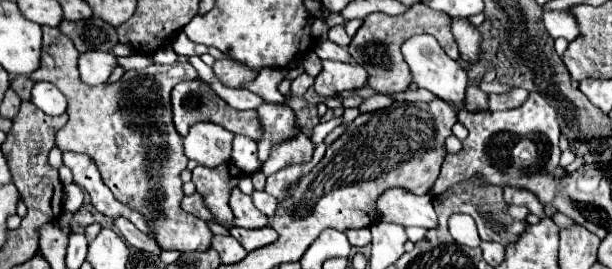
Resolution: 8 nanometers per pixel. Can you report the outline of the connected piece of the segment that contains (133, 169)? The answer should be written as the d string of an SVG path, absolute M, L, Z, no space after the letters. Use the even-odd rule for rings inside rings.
M43 26L43 56L41 56L41 66L29 76L33 82L45 80L55 84L67 98L67 114L69 122L57 132L57 148L67 152L79 152L87 154L95 160L103 182L107 188L115 194L115 198L129 206L131 210L141 212L147 218L147 224L151 228L153 240L163 250L179 250L179 252L189 252L189 250L207 250L209 248L209 238L213 236L211 230L207 228L205 220L185 212L181 208L181 198L183 198L183 182L181 182L181 172L187 168L189 158L183 152L183 138L177 134L175 124L173 124L173 112L171 112L171 90L177 82L197 78L195 68L189 62L175 62L171 66L161 66L161 64L151 64L145 70L127 70L119 82L107 82L101 86L85 86L79 78L77 72L77 58L79 52L75 50L73 42L59 32L59 28L53 26Z

